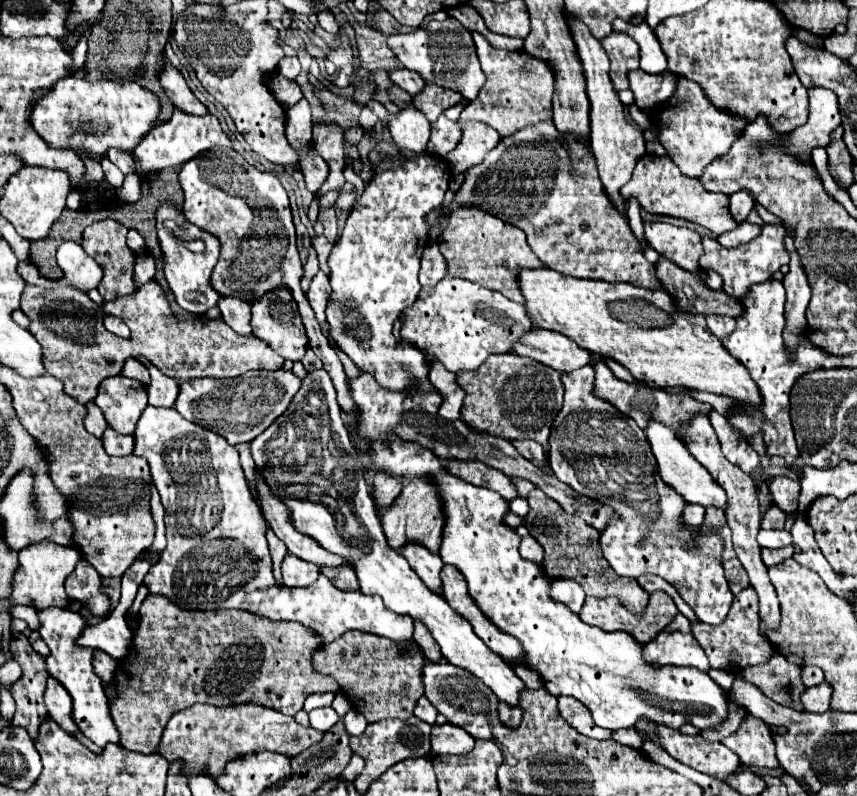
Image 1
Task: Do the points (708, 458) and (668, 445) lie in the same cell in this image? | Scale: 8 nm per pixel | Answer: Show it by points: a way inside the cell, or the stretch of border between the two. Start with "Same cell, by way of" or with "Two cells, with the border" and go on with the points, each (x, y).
Two cells, with the border (679, 436), (679, 440), (686, 444), (691, 456), (710, 473), (713, 480), (718, 482), (718, 485), (722, 486), (726, 494)

